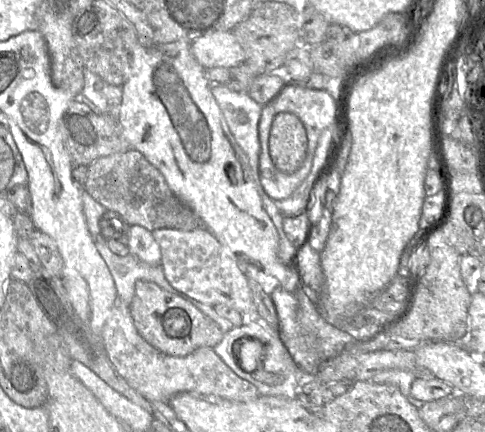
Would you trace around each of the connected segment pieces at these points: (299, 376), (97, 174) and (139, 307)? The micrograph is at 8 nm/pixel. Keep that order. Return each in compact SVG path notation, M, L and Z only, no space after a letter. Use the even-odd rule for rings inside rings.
M247 319L243 325L239 327L233 327L231 330L226 332L224 340L226 340L226 344L228 344L227 351L230 351L236 363L241 368L242 368L241 353L243 345L251 340L257 340L262 343L264 347L264 361L261 368L259 368L257 371L262 371L267 374L279 375L280 380L282 381L274 385L268 384L268 387L265 387L264 385L261 385L261 383L259 383L260 389L258 391L261 395L270 395L276 397L286 397L289 399L297 399L298 390L302 385L302 383L307 378L313 378L313 376L305 374L296 365L288 349L285 347L284 343L282 342L279 333L272 328L266 327L261 321Z
M132 149L101 157L90 164L82 191L87 192L107 211L118 213L130 226L141 226L150 232L157 229L174 229L188 232L205 228L203 221L193 210L174 195L161 172L141 153Z
M139 280L129 311L141 337L160 352L174 357L185 357L201 347L213 349L224 333L208 316L187 299L165 291L152 282Z

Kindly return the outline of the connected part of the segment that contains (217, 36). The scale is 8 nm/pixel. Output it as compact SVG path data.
M214 31L191 43L191 53L205 69L231 68L245 63L245 52L233 31Z

